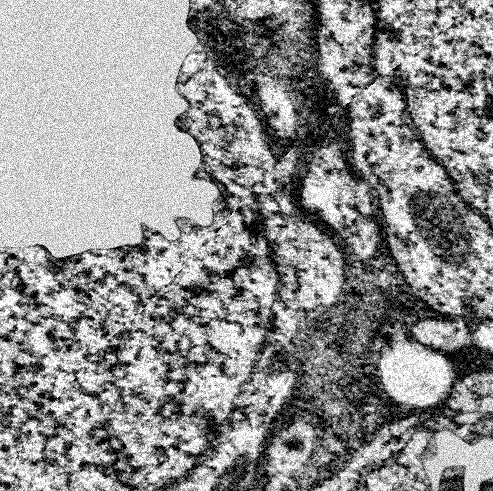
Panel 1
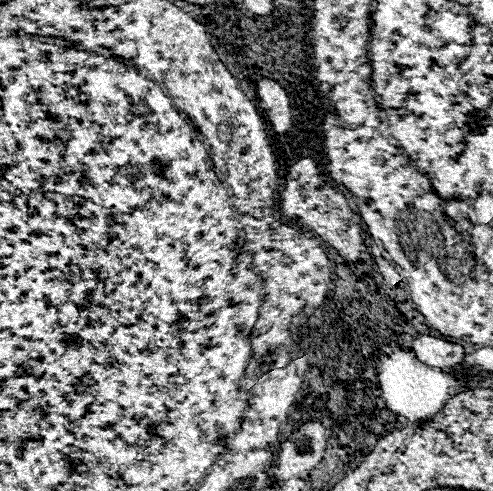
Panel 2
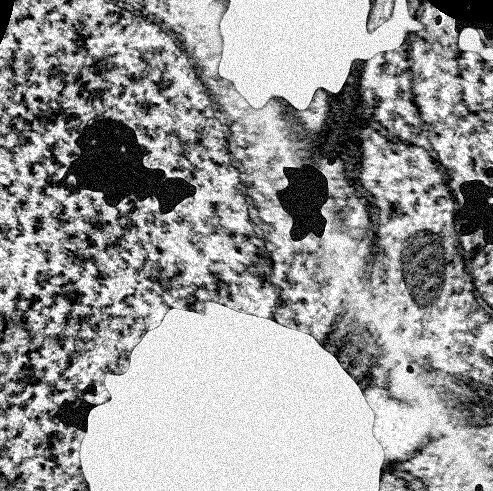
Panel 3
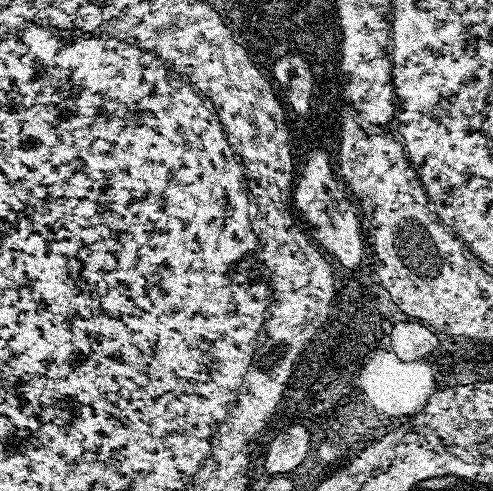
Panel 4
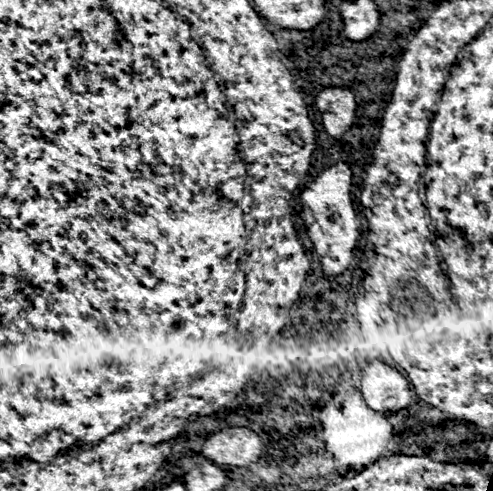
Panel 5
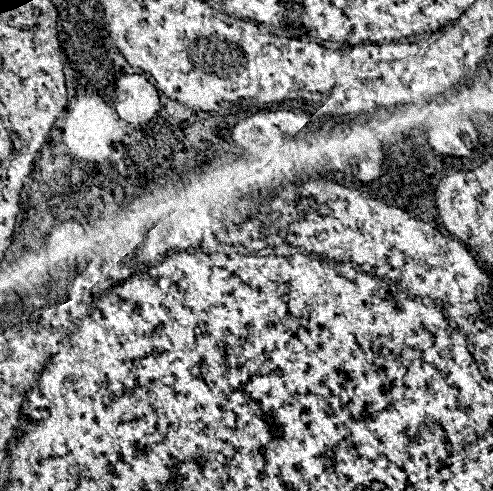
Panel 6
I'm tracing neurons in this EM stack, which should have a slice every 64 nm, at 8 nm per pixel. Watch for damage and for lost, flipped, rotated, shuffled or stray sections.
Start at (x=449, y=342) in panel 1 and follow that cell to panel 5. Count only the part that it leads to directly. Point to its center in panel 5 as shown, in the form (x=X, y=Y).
(x=384, y=389)

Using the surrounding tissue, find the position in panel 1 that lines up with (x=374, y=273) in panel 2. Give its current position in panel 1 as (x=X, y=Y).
(x=388, y=260)

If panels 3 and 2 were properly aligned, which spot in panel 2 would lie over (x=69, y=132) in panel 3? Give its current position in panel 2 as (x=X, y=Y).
(x=35, y=182)

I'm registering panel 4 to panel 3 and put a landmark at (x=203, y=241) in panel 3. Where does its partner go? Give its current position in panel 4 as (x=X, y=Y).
(x=202, y=249)

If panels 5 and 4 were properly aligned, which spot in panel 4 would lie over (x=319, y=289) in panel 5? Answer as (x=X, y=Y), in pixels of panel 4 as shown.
(x=348, y=280)

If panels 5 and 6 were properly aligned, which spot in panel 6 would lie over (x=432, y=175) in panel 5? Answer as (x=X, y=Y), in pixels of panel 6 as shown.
(x=348, y=37)

